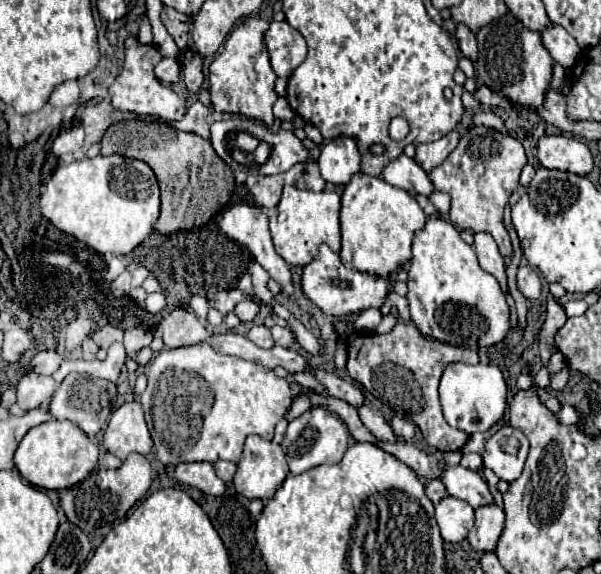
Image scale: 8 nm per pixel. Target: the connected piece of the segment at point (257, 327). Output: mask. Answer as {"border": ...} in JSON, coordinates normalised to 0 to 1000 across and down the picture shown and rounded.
{"border":[[[423,564],[406,585],[409,585],[416,596],[423,596],[426,603],[433,603],[433,606],[453,606],[453,603],[456,603],[453,582],[449,582],[449,575],[446,575],[439,564]]]}

